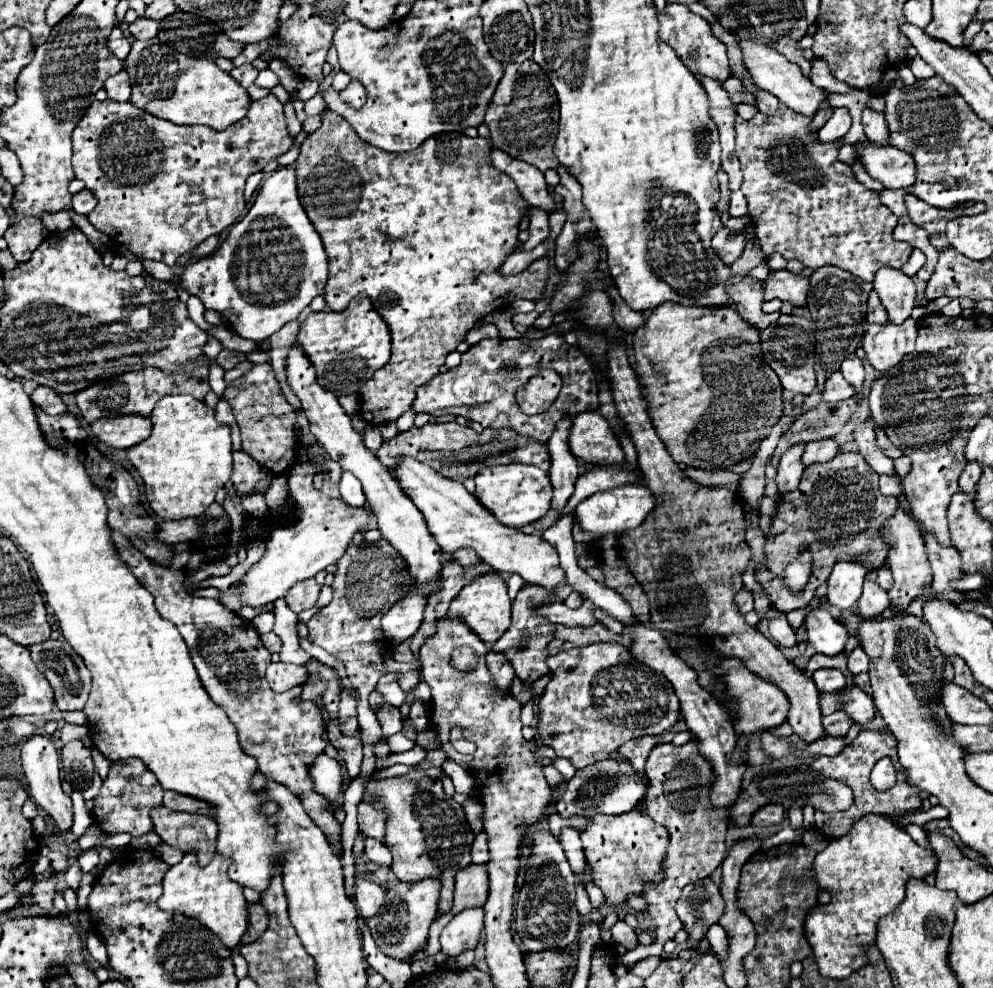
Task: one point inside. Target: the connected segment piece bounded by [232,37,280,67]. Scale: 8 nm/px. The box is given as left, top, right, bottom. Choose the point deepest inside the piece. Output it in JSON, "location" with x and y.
{"location":[250,52]}

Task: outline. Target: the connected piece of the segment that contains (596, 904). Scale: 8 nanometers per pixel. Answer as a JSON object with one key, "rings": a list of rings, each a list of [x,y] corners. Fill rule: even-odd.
{"rings":[[[586,869],[586,877],[588,877],[588,887],[586,887],[586,891],[588,891],[588,897],[590,897],[590,901],[592,901],[592,907],[594,907],[594,911],[600,911],[600,909],[602,909],[602,903],[604,903],[604,895],[602,895],[602,891],[592,883],[590,869]]]}

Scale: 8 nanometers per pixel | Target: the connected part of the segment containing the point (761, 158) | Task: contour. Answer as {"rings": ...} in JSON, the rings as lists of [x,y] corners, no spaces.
{"rings":[[[780,105],[772,115],[756,113],[750,121],[736,119],[736,155],[744,173],[742,193],[748,199],[748,213],[754,225],[754,235],[760,241],[760,249],[766,257],[780,253],[784,259],[798,259],[810,269],[834,265],[864,281],[872,281],[880,267],[902,269],[902,265],[910,259],[910,245],[892,237],[898,217],[882,203],[880,207],[872,207],[876,203],[876,193],[858,183],[850,165],[838,159],[838,149],[842,143],[820,143],[818,129],[810,129],[810,123],[812,117],[800,117],[786,105]]]}

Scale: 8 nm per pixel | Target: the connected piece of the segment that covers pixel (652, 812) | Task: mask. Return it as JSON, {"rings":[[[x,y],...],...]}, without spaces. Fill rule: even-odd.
{"rings":[[[692,739],[682,747],[676,747],[672,743],[656,745],[656,749],[652,749],[646,761],[646,777],[650,781],[650,789],[648,789],[648,799],[644,803],[644,813],[648,813],[656,823],[668,829],[670,845],[668,845],[668,857],[664,861],[666,879],[660,885],[648,885],[644,891],[644,899],[648,901],[646,913],[648,917],[652,917],[656,927],[656,941],[648,946],[639,944],[634,949],[628,950],[624,959],[620,959],[628,969],[638,959],[662,953],[662,945],[668,939],[674,939],[674,935],[682,929],[674,909],[682,889],[688,883],[710,877],[726,855],[724,837],[728,831],[728,817],[724,809],[716,809],[710,803],[708,787],[714,781],[714,771],[710,761],[706,761],[700,755],[696,739]]]}

